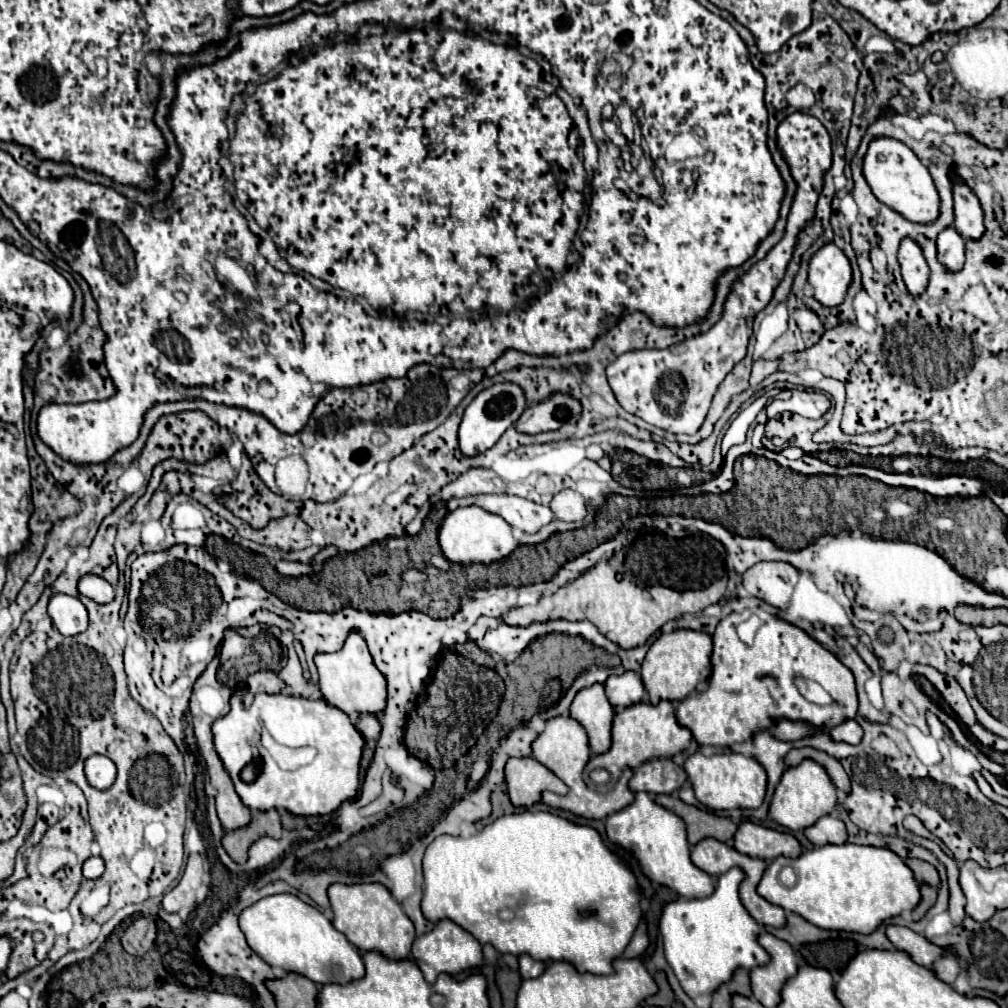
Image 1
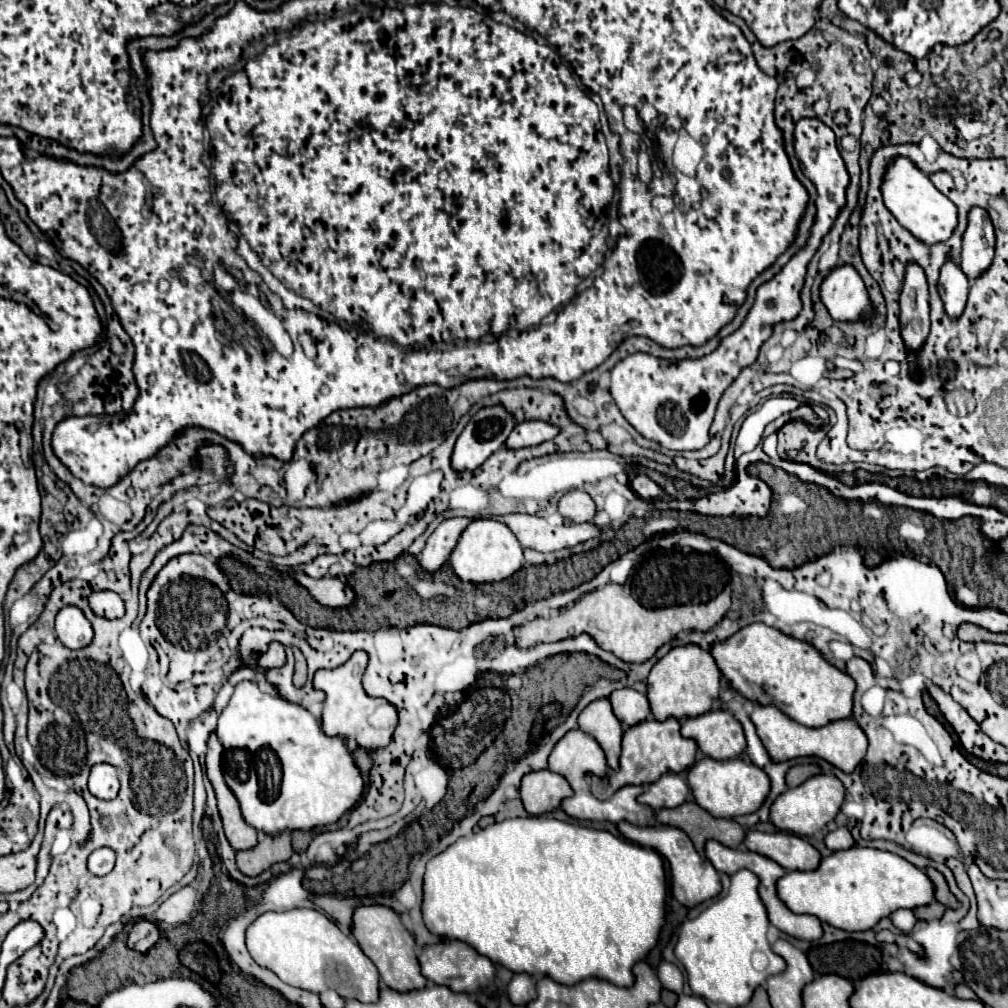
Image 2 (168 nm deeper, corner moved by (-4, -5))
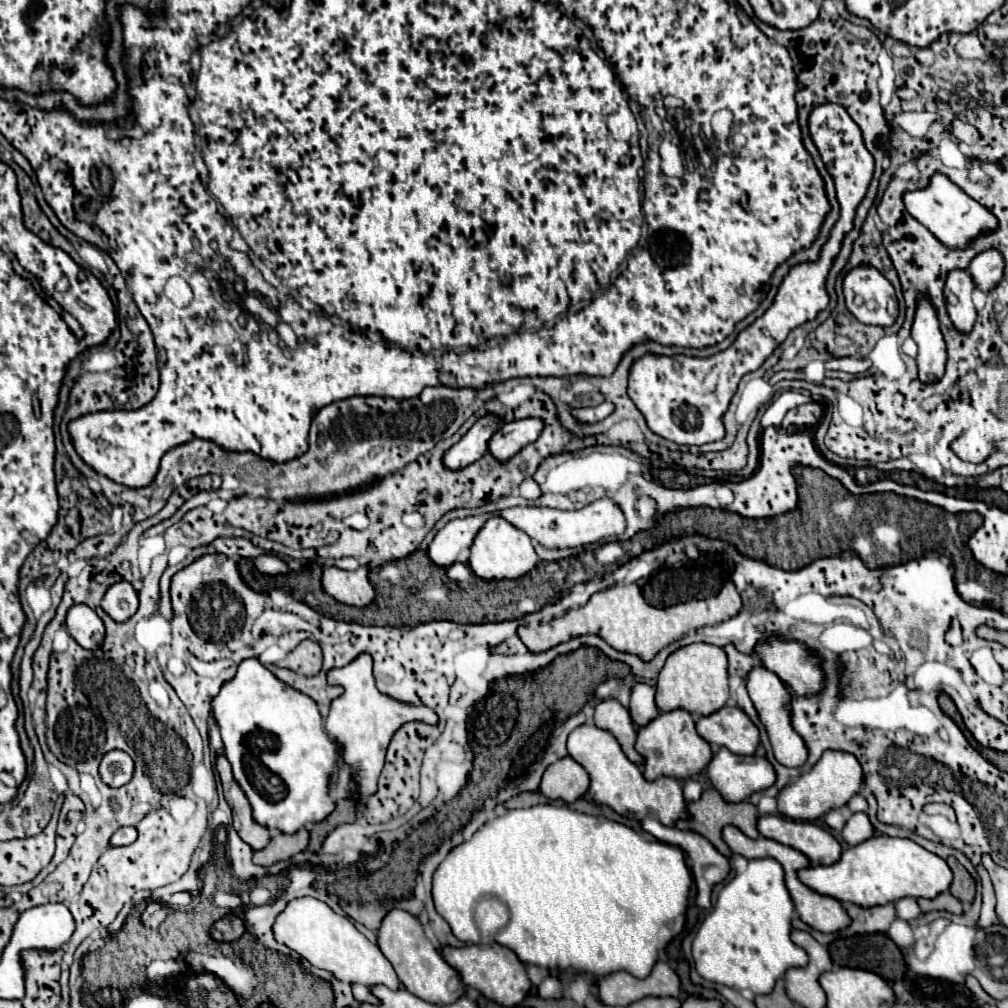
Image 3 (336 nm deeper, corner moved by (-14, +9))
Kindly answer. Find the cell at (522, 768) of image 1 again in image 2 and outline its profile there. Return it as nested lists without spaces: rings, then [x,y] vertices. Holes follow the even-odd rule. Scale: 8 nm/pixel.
[[[538,770],[530,772],[522,778],[520,796],[524,802],[524,808],[528,814],[538,816],[546,814],[560,806],[560,802],[568,796],[572,796],[572,788],[566,782],[564,776],[550,772],[550,770]]]

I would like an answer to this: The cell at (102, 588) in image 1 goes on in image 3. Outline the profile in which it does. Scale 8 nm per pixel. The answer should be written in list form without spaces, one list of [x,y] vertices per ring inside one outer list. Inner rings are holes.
[[[116,582],[106,590],[102,598],[102,608],[116,622],[124,622],[138,610],[138,594],[130,582]]]

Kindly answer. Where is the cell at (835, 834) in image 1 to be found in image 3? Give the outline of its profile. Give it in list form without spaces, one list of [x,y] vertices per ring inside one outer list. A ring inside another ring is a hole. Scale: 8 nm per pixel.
[[[856,812],[848,818],[844,830],[842,830],[842,838],[850,844],[856,846],[858,842],[864,842],[866,838],[874,836],[874,828],[866,816],[866,812]]]

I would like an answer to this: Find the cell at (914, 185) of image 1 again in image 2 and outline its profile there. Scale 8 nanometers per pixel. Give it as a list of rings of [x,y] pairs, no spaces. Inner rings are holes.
[[[896,158],[882,184],[882,196],[886,208],[894,214],[894,218],[920,242],[932,246],[938,242],[944,242],[952,236],[954,228],[958,226],[958,208],[956,204],[946,198],[936,186],[930,182],[930,178],[920,172],[908,158]]]

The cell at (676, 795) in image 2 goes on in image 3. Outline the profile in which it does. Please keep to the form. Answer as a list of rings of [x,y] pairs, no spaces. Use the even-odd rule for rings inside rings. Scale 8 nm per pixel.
[[[686,778],[686,780],[684,780],[682,790],[684,790],[684,798],[686,798],[688,802],[698,800],[698,798],[700,798],[700,794],[702,794],[702,786],[700,786],[700,782],[696,782],[694,778]]]

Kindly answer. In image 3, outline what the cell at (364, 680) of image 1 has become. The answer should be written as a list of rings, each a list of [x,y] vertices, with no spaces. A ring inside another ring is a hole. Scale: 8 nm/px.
[[[362,652],[360,656],[356,656],[350,664],[346,664],[342,668],[332,668],[328,672],[328,682],[340,684],[344,688],[344,694],[338,696],[330,704],[330,714],[324,722],[326,732],[342,746],[342,758],[346,764],[350,764],[352,774],[358,782],[358,792],[354,794],[354,798],[360,800],[362,796],[374,794],[376,780],[384,766],[386,748],[388,748],[394,732],[410,720],[422,720],[426,724],[436,724],[438,716],[430,708],[412,706],[412,704],[394,700],[388,694],[382,694],[374,684],[372,656],[368,652]]]

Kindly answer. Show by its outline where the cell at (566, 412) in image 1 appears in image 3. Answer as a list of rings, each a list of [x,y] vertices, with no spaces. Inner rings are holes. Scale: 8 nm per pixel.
[[[524,418],[524,420],[508,422],[502,426],[502,430],[498,430],[492,436],[492,440],[488,442],[488,450],[500,462],[506,462],[520,448],[534,442],[542,430],[544,430],[544,422],[540,418]]]

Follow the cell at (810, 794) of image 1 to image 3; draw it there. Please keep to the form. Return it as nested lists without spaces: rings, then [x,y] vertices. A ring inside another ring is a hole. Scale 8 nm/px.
[[[826,750],[822,758],[814,764],[814,768],[806,774],[802,774],[796,782],[788,784],[778,794],[778,812],[792,820],[804,820],[812,822],[820,816],[824,816],[828,810],[836,810],[848,804],[848,800],[858,794],[862,784],[862,768],[858,760],[852,754],[846,752],[834,752]]]

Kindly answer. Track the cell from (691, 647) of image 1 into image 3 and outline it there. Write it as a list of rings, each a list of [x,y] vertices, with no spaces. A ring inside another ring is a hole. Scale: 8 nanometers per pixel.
[[[696,642],[672,652],[658,676],[656,706],[666,710],[682,708],[690,714],[702,716],[720,710],[728,702],[728,658],[720,646]]]

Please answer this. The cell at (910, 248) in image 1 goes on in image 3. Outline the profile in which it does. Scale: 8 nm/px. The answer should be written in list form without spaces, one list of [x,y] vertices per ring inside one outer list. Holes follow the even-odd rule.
[[[926,294],[916,300],[916,314],[912,324],[912,340],[918,344],[918,374],[922,382],[936,382],[944,374],[946,346],[940,332],[936,308]]]

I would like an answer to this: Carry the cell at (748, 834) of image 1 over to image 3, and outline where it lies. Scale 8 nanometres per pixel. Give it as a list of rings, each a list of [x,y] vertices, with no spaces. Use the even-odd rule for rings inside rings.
[[[760,816],[758,832],[780,844],[800,850],[810,864],[834,864],[840,858],[838,840],[820,826],[796,822],[784,816]]]

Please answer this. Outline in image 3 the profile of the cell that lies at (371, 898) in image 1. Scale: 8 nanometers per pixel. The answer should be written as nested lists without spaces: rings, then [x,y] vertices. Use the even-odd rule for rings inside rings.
[[[392,908],[378,928],[378,948],[394,966],[400,982],[414,996],[432,1004],[450,1004],[464,994],[464,984],[460,974],[440,956],[440,952],[424,936],[422,924],[406,910]]]

